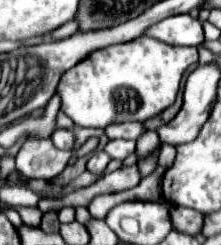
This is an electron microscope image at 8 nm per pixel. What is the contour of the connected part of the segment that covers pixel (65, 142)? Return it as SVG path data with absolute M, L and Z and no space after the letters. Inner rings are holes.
M54 130L52 142L60 150L72 150L74 148L74 142L76 142L76 136L74 136L72 130Z

